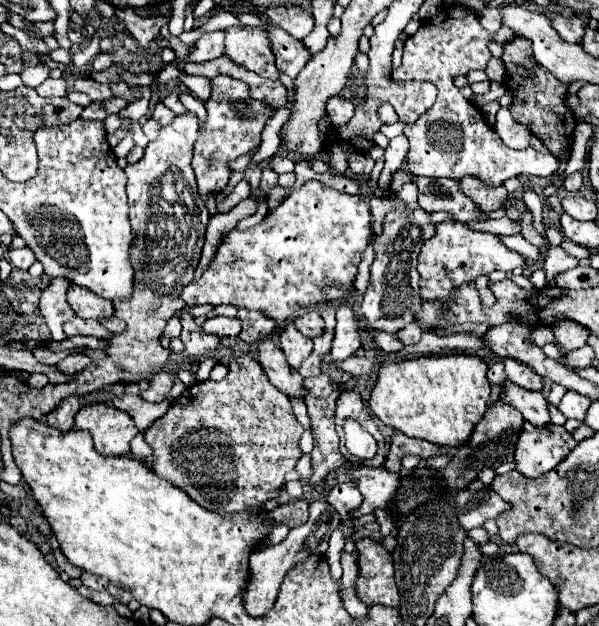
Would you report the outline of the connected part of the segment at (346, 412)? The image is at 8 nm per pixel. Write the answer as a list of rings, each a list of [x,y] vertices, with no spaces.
[[[345,390],[339,396],[339,400],[337,400],[335,424],[337,424],[339,436],[343,436],[343,422],[347,418],[357,420],[363,426],[363,430],[367,430],[377,440],[377,454],[373,456],[371,466],[383,466],[383,462],[385,462],[385,442],[383,442],[383,436],[377,430],[375,418],[365,410],[365,406],[363,406],[363,402],[361,402],[361,398],[359,398],[359,394],[355,390]]]

